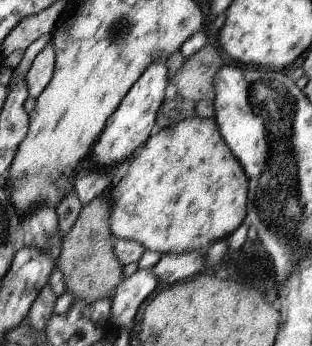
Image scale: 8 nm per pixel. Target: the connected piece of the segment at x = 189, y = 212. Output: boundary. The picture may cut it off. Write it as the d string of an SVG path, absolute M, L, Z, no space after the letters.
M199 116L185 118L180 122L169 127L157 128L145 145L140 148L132 157L127 174L117 183L113 189L111 197L113 198L112 208L110 210L109 223L115 239L129 239L141 243L145 249L155 251L164 256L167 254L177 254L185 252L203 252L209 249L210 245L221 240L227 239L245 219L245 205L247 205L248 181L245 173L241 171L242 167L237 163L235 155L225 143L220 134L218 125L213 117L200 118Z

